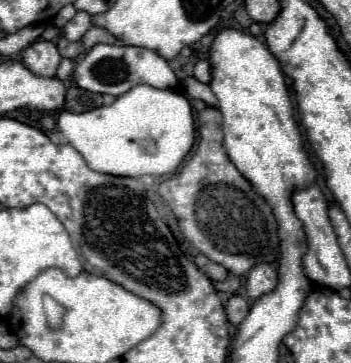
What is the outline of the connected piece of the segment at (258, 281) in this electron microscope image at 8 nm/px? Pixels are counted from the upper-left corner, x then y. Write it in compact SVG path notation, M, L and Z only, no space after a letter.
M257 264L247 274L247 296L257 300L277 286L277 270L271 264Z

